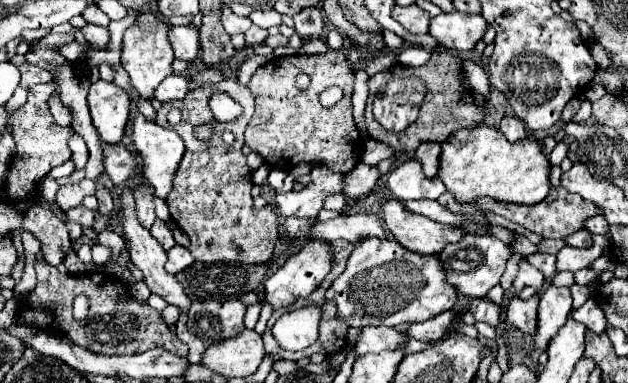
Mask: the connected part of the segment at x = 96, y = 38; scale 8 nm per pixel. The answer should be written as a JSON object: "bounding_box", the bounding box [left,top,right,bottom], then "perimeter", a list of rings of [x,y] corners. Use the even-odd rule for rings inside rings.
{"bounding_box":[81,23,109,49],"perimeter":[[[87,23],[85,27],[81,27],[85,39],[93,45],[93,49],[105,49],[107,43],[109,43],[109,31],[105,27],[99,27],[99,25],[91,25]]]}

